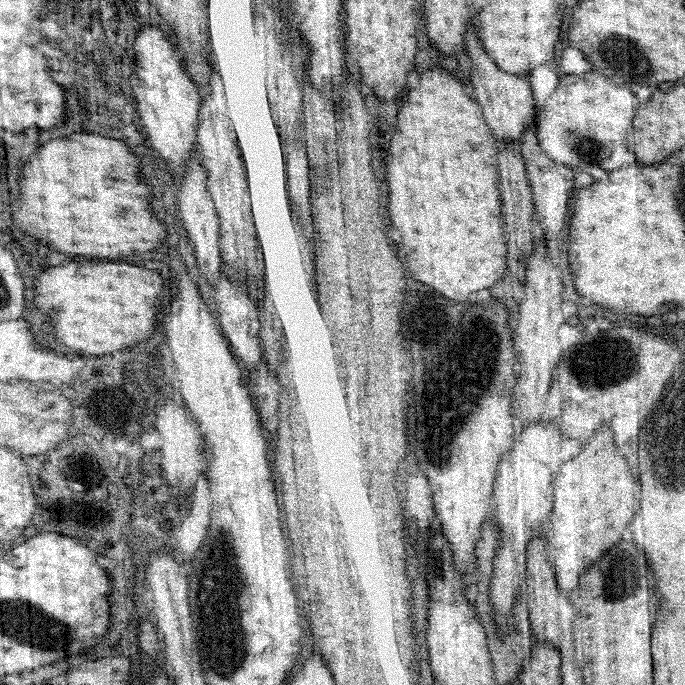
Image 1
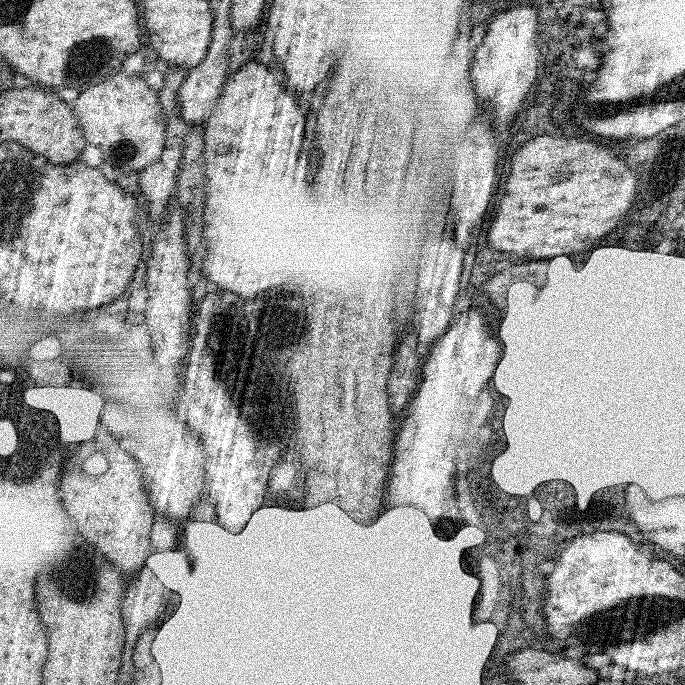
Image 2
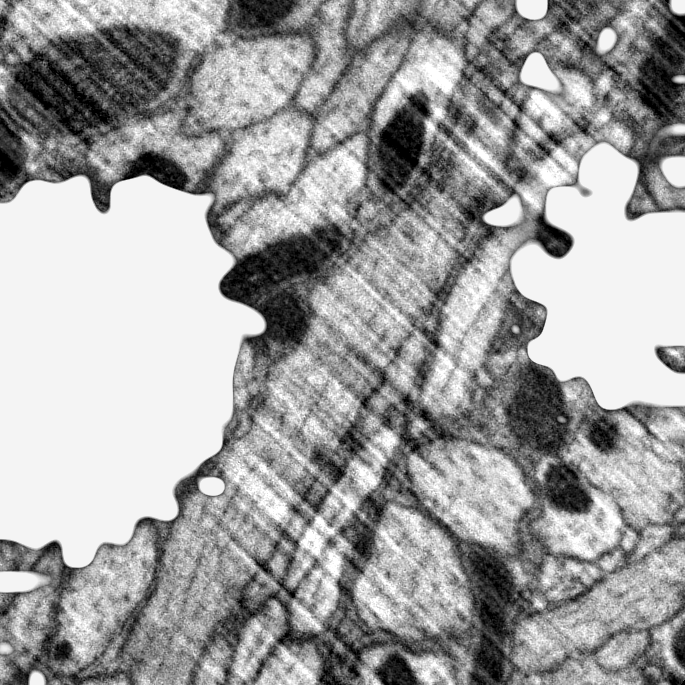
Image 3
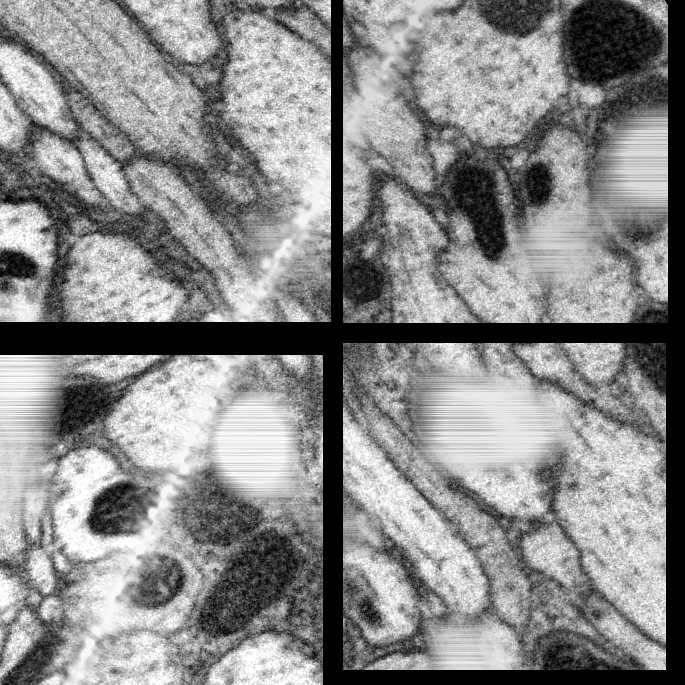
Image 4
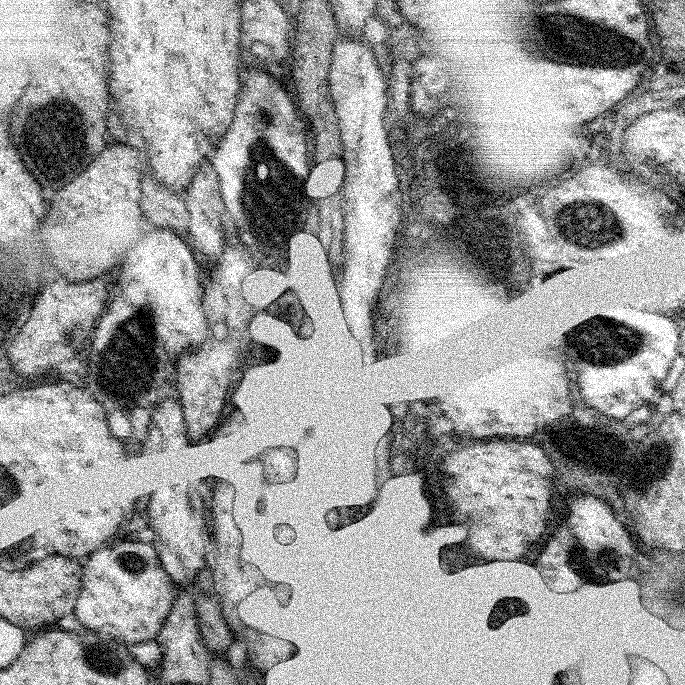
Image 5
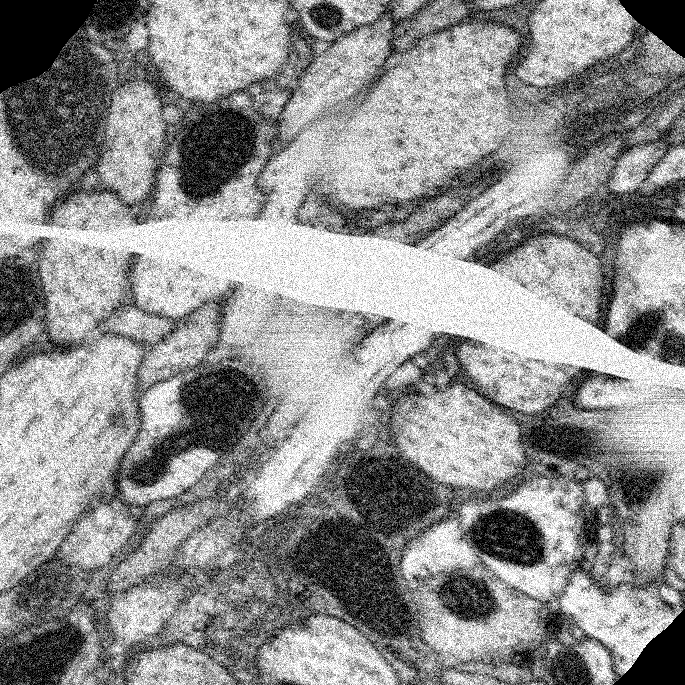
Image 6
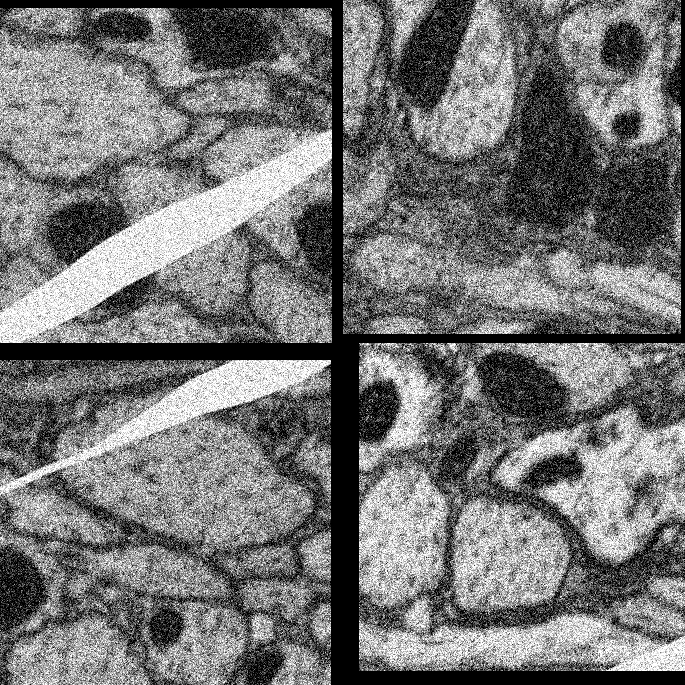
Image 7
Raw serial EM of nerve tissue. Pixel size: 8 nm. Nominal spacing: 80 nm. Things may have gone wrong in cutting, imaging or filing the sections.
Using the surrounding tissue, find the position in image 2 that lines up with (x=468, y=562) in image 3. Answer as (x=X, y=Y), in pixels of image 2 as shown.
(x=578, y=248)

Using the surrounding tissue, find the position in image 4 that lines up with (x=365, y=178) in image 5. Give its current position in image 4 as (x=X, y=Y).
(x=372, y=475)

